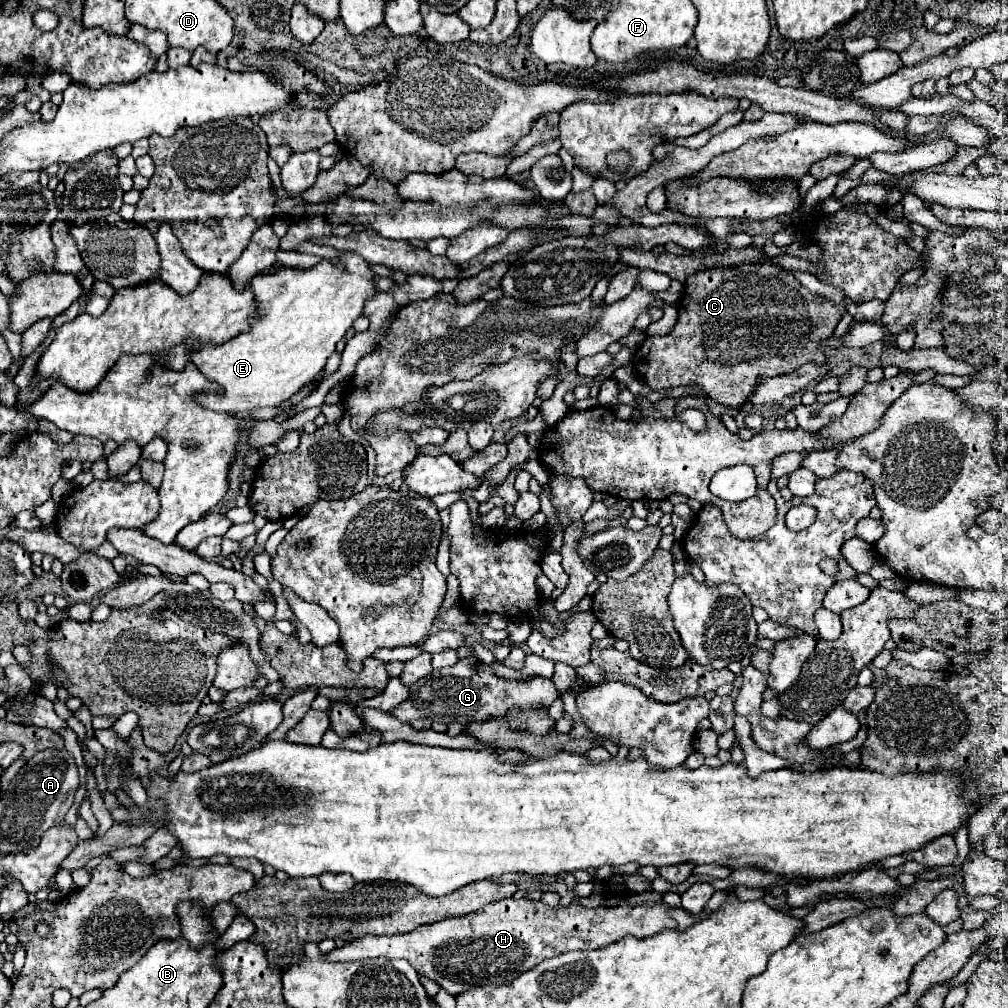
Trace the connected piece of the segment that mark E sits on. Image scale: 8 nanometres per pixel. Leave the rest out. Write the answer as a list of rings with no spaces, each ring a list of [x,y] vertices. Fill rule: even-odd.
[[[340,252],[338,258],[322,260],[320,264],[300,270],[300,268],[280,268],[274,274],[260,274],[252,280],[252,292],[256,302],[256,314],[250,318],[250,330],[238,334],[236,338],[218,344],[198,348],[192,342],[186,342],[186,348],[192,354],[192,362],[196,368],[212,382],[222,388],[222,396],[218,394],[200,394],[198,402],[204,408],[226,412],[226,414],[240,414],[252,412],[256,408],[266,406],[280,406],[290,400],[298,390],[310,384],[322,370],[328,356],[334,354],[336,344],[344,338],[344,334],[352,328],[354,320],[364,314],[364,304],[368,298],[378,294],[374,284],[374,272],[370,264],[358,256],[356,252]]]

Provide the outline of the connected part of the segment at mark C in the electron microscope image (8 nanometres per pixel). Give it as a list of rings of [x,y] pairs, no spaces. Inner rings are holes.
[[[770,262],[712,268],[686,280],[676,326],[666,336],[648,336],[634,354],[634,368],[656,392],[694,382],[702,386],[712,400],[724,406],[740,406],[762,378],[790,374],[806,362],[814,362],[818,366],[824,364],[826,356],[822,352],[822,342],[832,336],[838,320],[840,314],[832,302],[808,292],[796,280],[794,272],[786,268]]]

